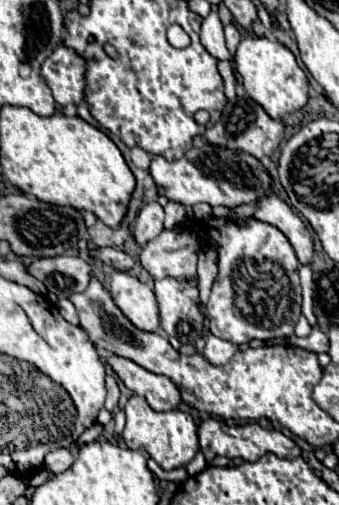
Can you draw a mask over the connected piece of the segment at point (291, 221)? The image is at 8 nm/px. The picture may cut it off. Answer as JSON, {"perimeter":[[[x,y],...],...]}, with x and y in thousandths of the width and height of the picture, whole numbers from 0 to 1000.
{"perimeter":[[[811,380],[788,384],[788,392],[776,392],[776,400],[752,400],[752,424],[746,428],[770,440],[794,440],[794,444],[817,448],[853,471],[888,523],[917,519],[923,479],[917,479],[917,467],[912,467],[894,436]]]}

